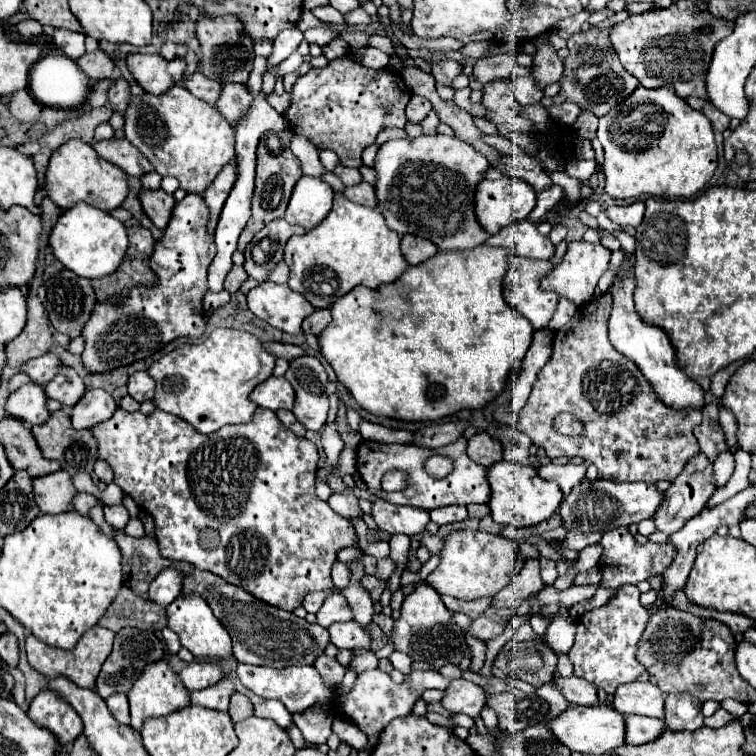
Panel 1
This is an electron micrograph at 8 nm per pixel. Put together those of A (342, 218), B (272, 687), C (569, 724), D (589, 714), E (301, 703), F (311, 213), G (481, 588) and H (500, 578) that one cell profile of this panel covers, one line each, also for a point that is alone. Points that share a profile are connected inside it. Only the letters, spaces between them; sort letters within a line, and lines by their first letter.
A
B E
C D
F
G H

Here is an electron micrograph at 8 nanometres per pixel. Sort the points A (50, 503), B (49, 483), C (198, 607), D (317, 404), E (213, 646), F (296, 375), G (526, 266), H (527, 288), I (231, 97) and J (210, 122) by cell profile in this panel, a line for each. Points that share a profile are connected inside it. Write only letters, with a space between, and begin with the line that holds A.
A B
C E
D F
G H
I
J

